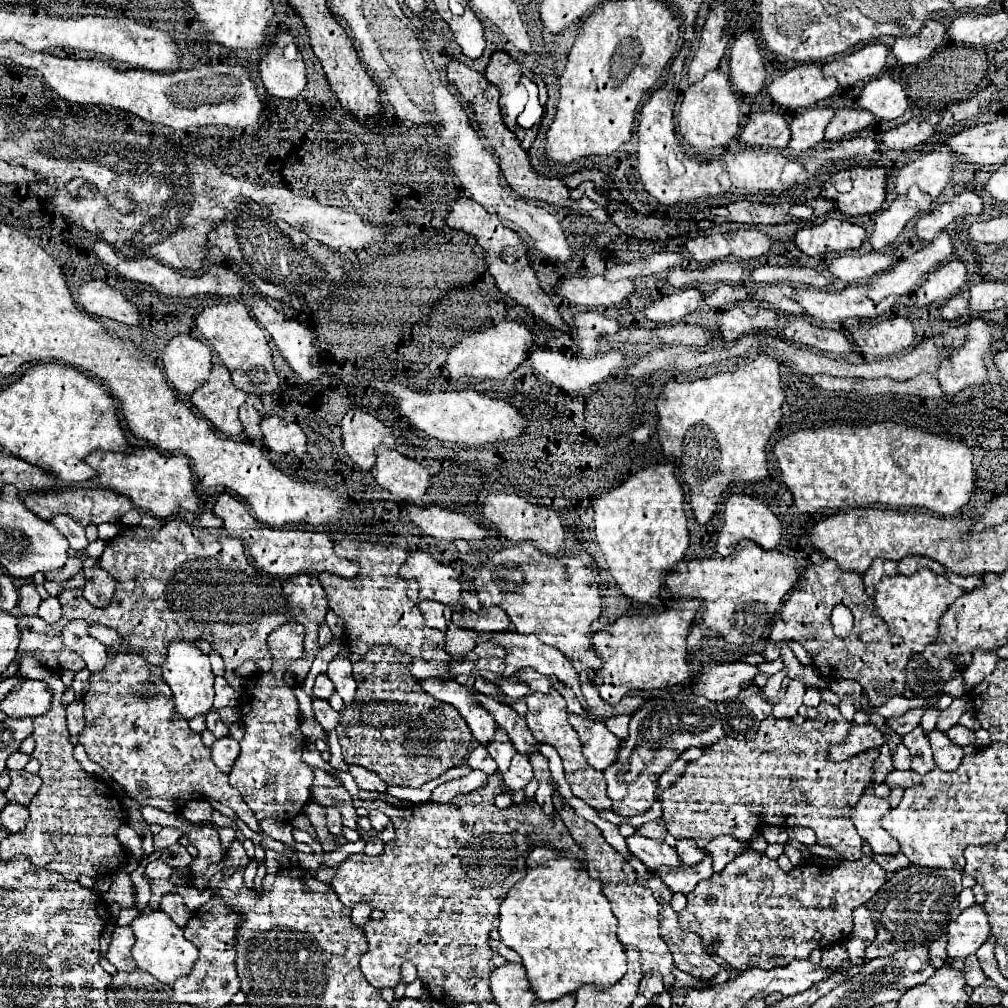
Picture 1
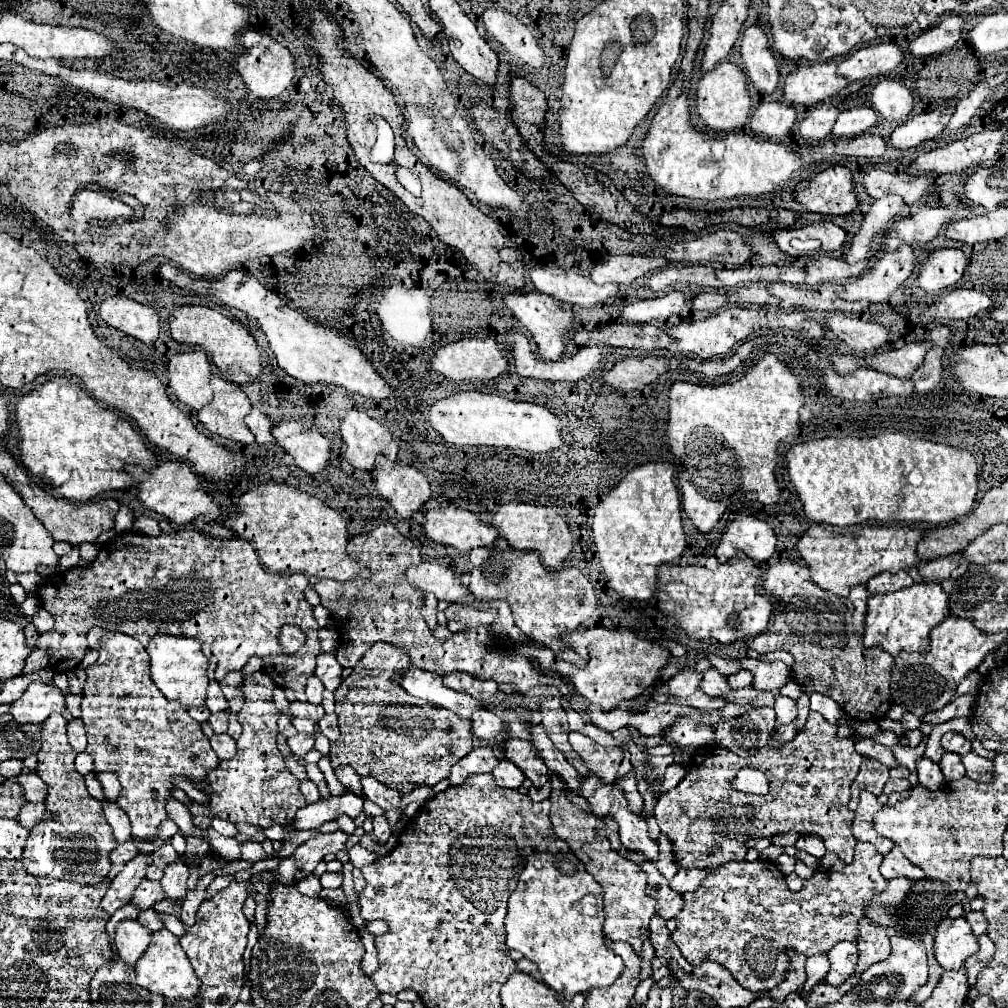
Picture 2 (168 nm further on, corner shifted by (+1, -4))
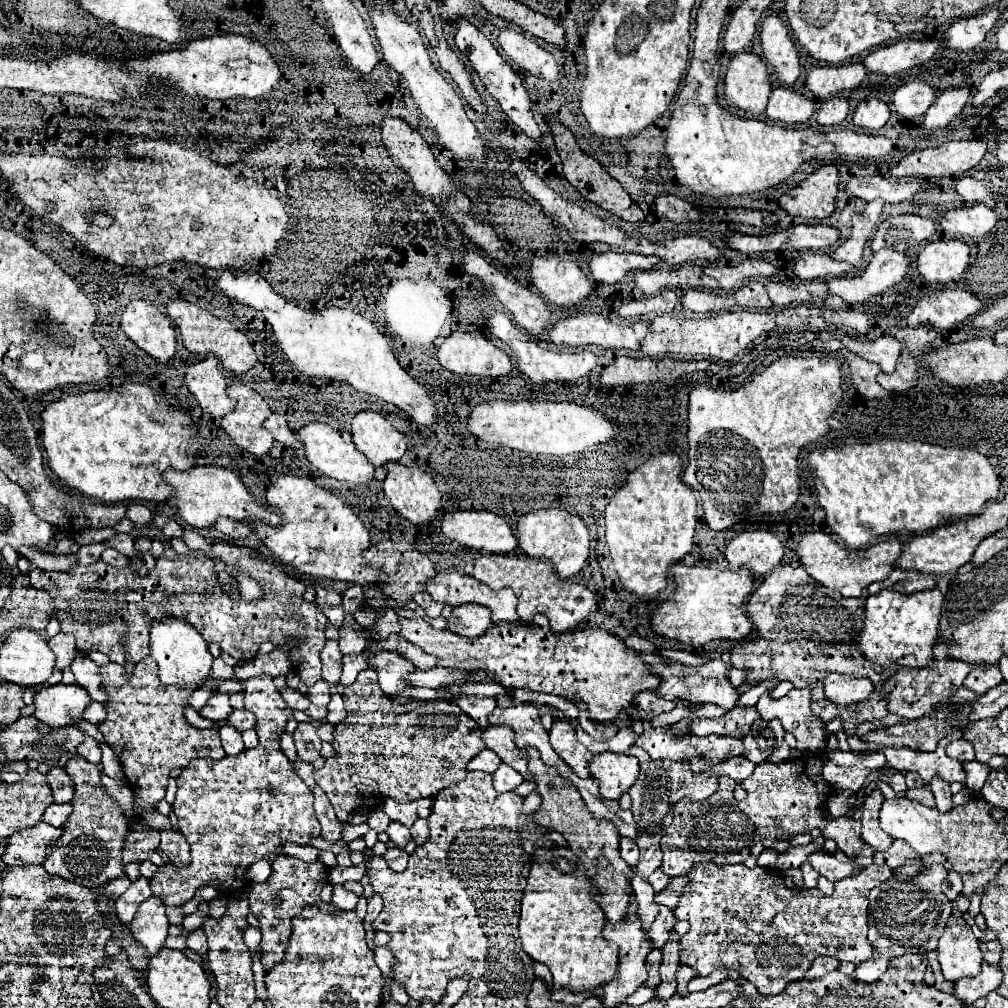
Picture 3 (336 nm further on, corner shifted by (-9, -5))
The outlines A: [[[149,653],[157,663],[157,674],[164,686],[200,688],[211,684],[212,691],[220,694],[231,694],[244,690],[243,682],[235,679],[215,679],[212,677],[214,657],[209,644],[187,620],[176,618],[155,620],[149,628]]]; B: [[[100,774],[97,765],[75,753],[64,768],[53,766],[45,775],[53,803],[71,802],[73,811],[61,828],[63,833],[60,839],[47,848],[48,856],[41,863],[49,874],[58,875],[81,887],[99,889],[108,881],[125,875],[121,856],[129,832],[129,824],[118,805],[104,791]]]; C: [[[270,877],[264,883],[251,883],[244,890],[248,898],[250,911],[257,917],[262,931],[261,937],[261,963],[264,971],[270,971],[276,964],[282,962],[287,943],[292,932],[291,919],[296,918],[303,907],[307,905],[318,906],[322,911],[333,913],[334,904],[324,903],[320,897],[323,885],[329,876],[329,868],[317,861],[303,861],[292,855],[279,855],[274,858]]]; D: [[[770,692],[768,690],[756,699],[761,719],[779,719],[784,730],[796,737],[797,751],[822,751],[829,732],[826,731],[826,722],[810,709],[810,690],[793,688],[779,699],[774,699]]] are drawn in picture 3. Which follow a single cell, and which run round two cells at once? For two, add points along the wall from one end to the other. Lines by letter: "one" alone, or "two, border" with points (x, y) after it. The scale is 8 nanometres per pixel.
A: one
B: two, border (63, 768), (72, 783), (73, 795), (71, 802)
C: one
D: one

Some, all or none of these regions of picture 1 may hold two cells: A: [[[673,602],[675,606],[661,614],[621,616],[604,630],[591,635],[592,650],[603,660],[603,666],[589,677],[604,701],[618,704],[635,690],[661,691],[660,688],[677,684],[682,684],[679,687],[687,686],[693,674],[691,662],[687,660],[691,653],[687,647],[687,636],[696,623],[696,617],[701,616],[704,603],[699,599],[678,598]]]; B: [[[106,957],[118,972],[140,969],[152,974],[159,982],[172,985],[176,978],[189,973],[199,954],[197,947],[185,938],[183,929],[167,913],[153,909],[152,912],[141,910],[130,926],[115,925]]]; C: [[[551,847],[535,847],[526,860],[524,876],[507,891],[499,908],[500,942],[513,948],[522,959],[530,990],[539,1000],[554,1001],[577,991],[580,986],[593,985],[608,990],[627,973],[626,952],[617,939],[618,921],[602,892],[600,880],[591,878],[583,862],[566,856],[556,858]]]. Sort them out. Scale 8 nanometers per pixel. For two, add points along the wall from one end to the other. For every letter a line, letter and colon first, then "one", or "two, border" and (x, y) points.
A: one
B: two, border (130, 926), (134, 938), (130, 951), (138, 968)
C: one

